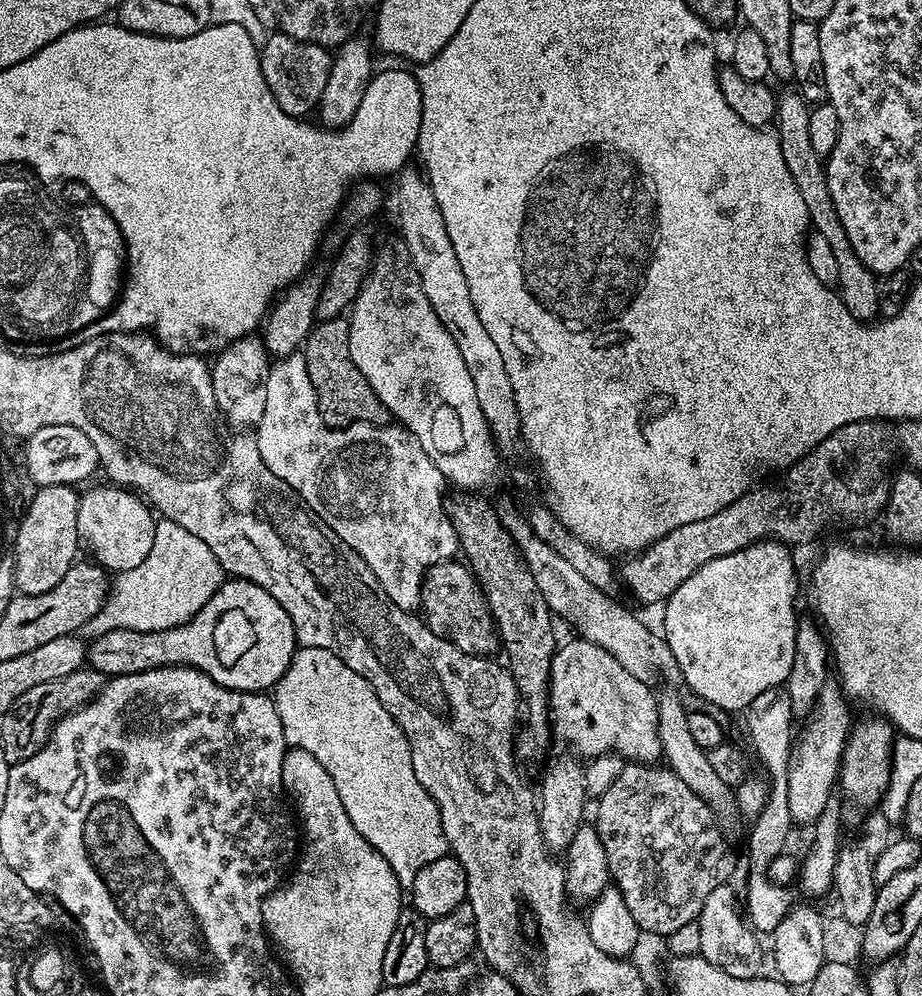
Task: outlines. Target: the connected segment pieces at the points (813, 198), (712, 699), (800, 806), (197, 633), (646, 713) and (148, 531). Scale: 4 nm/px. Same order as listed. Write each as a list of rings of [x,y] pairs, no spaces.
[[[788,86],[784,93],[776,97],[776,117],[774,131],[782,146],[782,159],[786,162],[786,170],[790,170],[790,178],[794,178],[794,186],[798,186],[798,194],[802,194],[802,202],[806,202],[808,223],[817,235],[830,242],[830,250],[838,260],[838,295],[840,301],[850,310],[856,320],[872,322],[877,319],[876,311],[880,308],[880,288],[876,273],[870,271],[854,254],[850,246],[850,238],[846,238],[846,230],[842,230],[842,218],[838,218],[838,210],[834,210],[834,198],[830,198],[830,186],[826,182],[825,161],[814,150],[810,143],[810,105],[795,87]]]
[[[757,540],[756,543],[738,550],[734,554],[726,554],[722,558],[714,558],[714,562],[706,562],[706,566],[694,570],[694,574],[690,574],[690,578],[686,578],[686,582],[682,582],[682,586],[678,586],[678,590],[674,590],[674,594],[670,594],[670,598],[664,601],[662,605],[662,611],[664,611],[662,635],[674,656],[679,679],[684,679],[688,683],[689,688],[698,699],[713,704],[713,706],[708,705],[713,709],[722,708],[726,712],[743,713],[758,694],[771,688],[779,688],[787,681],[790,666],[794,666],[794,654],[796,653],[794,638],[796,637],[796,621],[798,619],[798,613],[796,613],[796,564],[792,561],[792,552],[793,549],[781,541]]]
[[[826,682],[807,721],[808,733],[804,741],[792,749],[791,764],[788,767],[788,794],[790,814],[797,825],[815,825],[825,809],[826,800],[837,787],[840,755],[844,753],[844,743],[848,741],[848,733],[854,723],[854,717],[848,713],[847,703],[849,701],[839,683]]]
[[[228,578],[206,602],[206,606],[202,606],[202,610],[198,610],[198,614],[194,614],[194,618],[190,618],[184,624],[157,632],[115,628],[95,637],[87,645],[86,660],[91,671],[100,672],[106,678],[184,664],[187,668],[198,669],[214,682],[230,690],[267,693],[275,689],[282,674],[286,674],[297,647],[290,614],[286,614],[286,610],[282,610],[282,606],[278,606],[278,602],[274,602],[274,598],[266,594],[266,590],[249,580]]]
[[[573,638],[569,644],[561,643],[552,656],[550,678],[548,679],[548,706],[550,723],[555,735],[565,740],[573,753],[584,758],[601,756],[614,752],[625,761],[638,764],[654,764],[661,759],[658,732],[657,693],[652,693],[647,683],[634,678],[634,675],[621,665],[614,655],[602,646],[581,638]]]
[[[113,485],[96,486],[80,497],[78,536],[95,563],[114,574],[136,569],[146,560],[156,533],[155,517],[149,505],[133,491]]]

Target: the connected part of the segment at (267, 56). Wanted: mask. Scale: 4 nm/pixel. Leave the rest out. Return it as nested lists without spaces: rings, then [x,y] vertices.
[[[272,32],[266,42],[259,45],[262,78],[266,78],[266,86],[270,86],[270,94],[274,94],[274,102],[286,110],[286,114],[297,118],[308,118],[317,111],[322,98],[322,90],[326,88],[326,78],[330,78],[333,53],[329,49],[302,42],[298,38],[290,38],[281,32]]]

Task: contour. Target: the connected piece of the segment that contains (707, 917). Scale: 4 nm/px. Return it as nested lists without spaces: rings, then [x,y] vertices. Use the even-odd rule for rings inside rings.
[[[731,883],[719,884],[706,898],[705,905],[696,919],[697,951],[716,969],[726,971],[726,974],[733,975],[734,978],[751,978],[763,971],[762,948],[757,940],[759,937],[743,918],[739,905],[738,908],[736,906],[736,894],[732,887]]]

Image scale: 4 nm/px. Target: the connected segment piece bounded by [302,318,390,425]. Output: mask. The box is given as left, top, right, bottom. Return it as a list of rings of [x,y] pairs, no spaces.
[[[347,319],[319,321],[304,341],[302,351],[318,408],[332,412],[332,420],[349,420],[351,425],[355,425],[357,420],[364,420],[368,424],[389,423],[387,406],[380,401],[378,394],[374,394],[374,390],[370,390],[370,382],[362,378],[362,370],[358,370],[358,366],[354,366],[354,358],[350,358]]]

